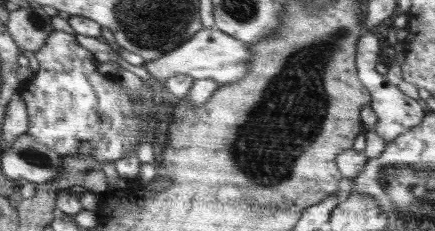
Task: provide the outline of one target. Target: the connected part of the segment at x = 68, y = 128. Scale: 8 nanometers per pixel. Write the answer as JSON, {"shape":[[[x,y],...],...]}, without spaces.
{"shape":[[[54,30],[31,58],[36,71],[21,94],[27,106],[29,136],[60,155],[77,154],[80,143],[89,142],[93,160],[101,167],[117,162],[127,152],[136,152],[143,138],[143,120],[137,115],[141,112],[135,110],[137,99],[131,99],[119,78],[97,72],[97,60],[75,42],[75,36]]]}

